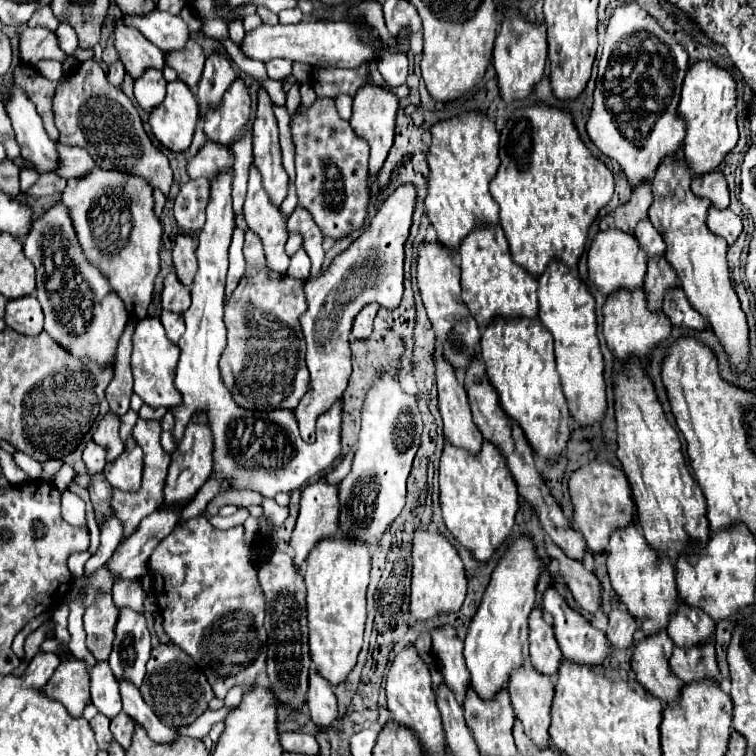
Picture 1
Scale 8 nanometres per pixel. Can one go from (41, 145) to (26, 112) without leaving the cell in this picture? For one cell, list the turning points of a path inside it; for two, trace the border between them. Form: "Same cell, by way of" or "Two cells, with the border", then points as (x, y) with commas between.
Same cell, by way of (32, 129)

